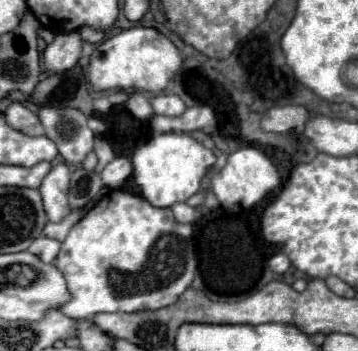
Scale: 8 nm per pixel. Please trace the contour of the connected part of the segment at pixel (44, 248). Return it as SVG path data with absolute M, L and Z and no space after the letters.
M39 237L37 241L33 241L33 245L29 245L29 253L37 255L41 261L45 263L53 263L57 253L61 249L61 243L55 241L55 239L49 239L49 237Z

